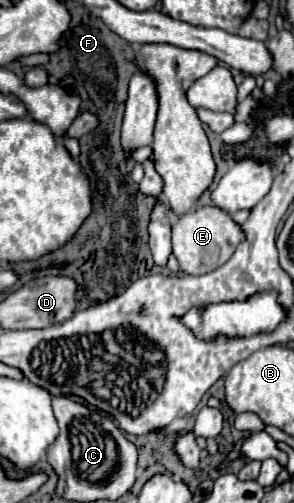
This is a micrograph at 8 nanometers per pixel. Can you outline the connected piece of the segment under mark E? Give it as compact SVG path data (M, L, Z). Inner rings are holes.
M218 207L194 209L180 217L172 227L172 251L180 261L180 269L190 275L204 275L224 265L244 239L246 233L242 225L238 225L228 211Z

